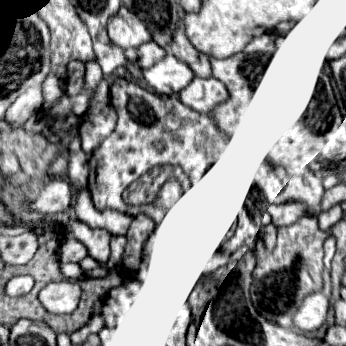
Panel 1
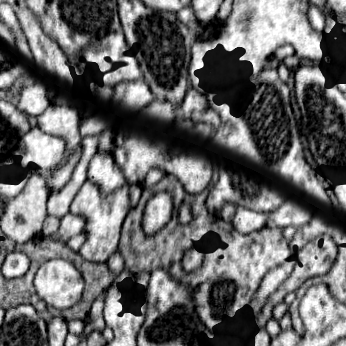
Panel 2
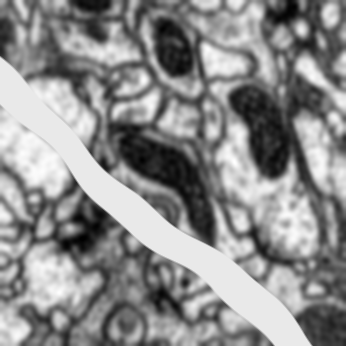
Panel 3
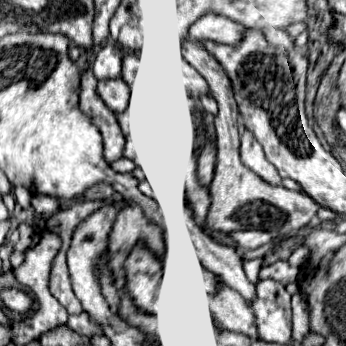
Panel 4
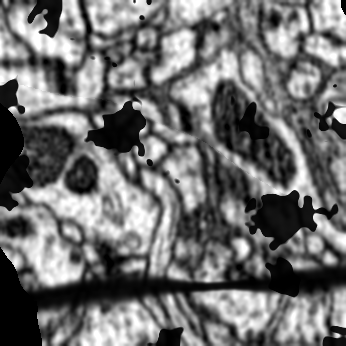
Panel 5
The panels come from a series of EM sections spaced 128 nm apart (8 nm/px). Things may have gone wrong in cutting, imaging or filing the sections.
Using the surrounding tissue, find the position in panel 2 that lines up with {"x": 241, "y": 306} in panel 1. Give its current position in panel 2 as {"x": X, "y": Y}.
{"x": 193, "y": 310}

